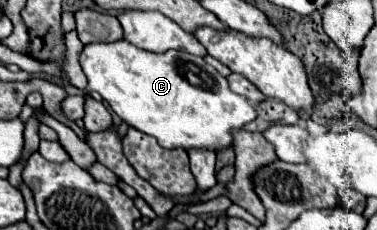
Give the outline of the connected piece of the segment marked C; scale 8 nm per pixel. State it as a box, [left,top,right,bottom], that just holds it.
[80,39,256,149]

